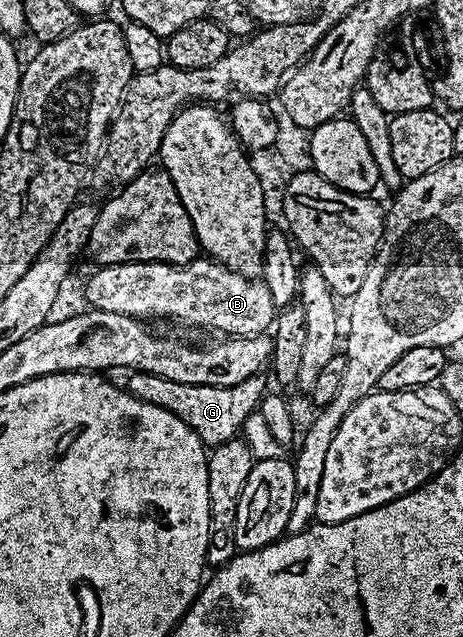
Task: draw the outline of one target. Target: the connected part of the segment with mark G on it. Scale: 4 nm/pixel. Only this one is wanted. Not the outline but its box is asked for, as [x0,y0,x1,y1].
[127,371,263,448]

